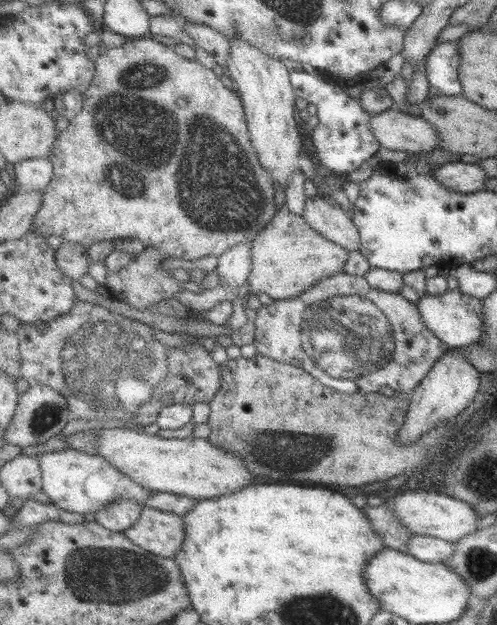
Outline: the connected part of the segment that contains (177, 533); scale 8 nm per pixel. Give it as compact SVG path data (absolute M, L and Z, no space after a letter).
M147 506L139 522L124 533L137 546L153 554L175 558L186 539L186 526L184 517Z

